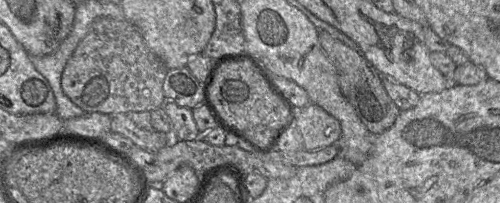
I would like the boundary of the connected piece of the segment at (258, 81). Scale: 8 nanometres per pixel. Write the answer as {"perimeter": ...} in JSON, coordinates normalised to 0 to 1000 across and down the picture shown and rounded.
{"perimeter":[[[494,296],[446,310],[430,365],[418,473],[440,571],[482,640],[502,640],[516,616],[552,640],[574,606],[582,571],[574,502]]]}

